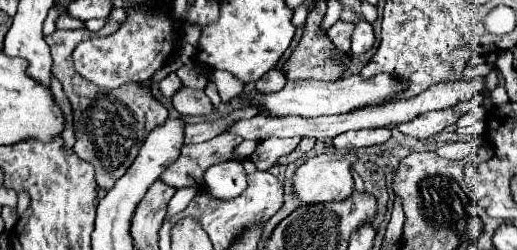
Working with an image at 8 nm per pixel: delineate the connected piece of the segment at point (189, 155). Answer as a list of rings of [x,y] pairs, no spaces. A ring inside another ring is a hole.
[[[219,134],[209,142],[185,144],[181,156],[159,176],[167,186],[173,188],[203,188],[203,174],[209,166],[235,160],[233,148],[241,144],[243,138],[235,134]]]

